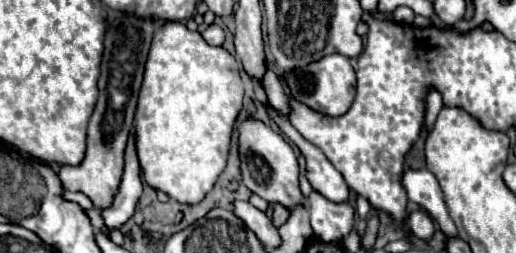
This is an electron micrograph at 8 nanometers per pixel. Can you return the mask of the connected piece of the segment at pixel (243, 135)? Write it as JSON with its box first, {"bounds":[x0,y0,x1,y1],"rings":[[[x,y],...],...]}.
{"bounds":[240,120,306,210],"rings":[[[244,120],[240,126],[240,160],[242,160],[242,182],[268,204],[282,204],[292,210],[296,206],[306,206],[306,198],[300,192],[298,176],[300,166],[292,146],[276,134],[272,128],[264,126],[258,120]]]}

